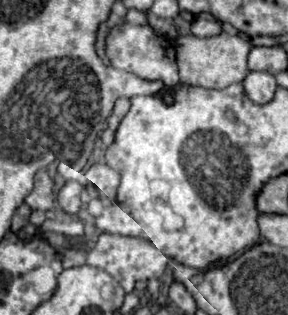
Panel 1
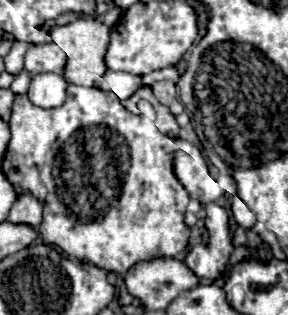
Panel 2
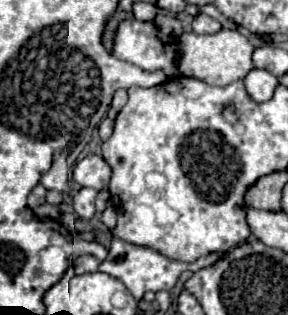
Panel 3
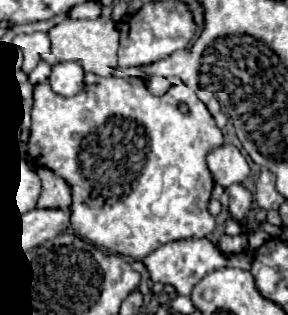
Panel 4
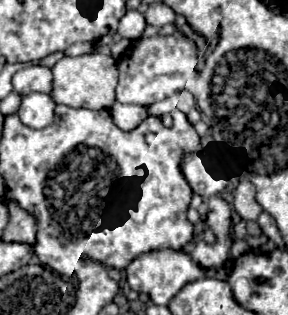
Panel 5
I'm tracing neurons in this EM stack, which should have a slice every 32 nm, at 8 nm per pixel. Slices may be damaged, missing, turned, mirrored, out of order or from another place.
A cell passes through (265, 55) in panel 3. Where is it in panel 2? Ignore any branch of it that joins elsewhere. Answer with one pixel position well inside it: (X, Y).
(50, 59)

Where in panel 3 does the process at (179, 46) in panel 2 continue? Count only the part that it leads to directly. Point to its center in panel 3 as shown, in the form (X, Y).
(138, 43)

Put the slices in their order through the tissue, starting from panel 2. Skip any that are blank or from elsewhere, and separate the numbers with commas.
2, 5, 4, 1, 3

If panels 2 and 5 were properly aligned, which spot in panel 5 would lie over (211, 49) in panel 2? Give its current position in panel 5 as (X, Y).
(228, 57)

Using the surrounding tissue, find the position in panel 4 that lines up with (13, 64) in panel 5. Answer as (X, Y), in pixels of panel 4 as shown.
(13, 29)

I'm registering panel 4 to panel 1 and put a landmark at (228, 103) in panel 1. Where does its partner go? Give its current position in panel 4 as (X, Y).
(99, 91)

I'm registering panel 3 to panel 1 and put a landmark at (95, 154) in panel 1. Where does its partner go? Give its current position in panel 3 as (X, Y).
(92, 144)

